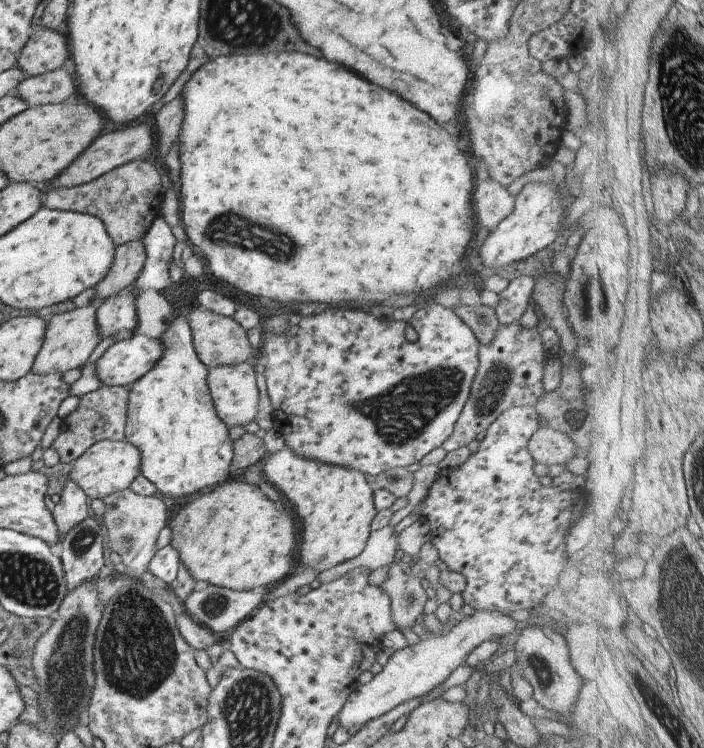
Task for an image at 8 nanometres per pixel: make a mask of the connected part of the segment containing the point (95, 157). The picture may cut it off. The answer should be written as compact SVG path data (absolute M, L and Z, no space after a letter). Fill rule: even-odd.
M134 124L134 126L120 127L120 130L105 133L104 136L96 137L94 142L80 154L71 166L68 166L62 174L58 174L56 178L58 188L72 188L72 186L82 186L88 184L91 180L100 178L103 174L114 170L116 167L122 166L134 160L141 160L150 153L154 148L155 134L152 134L152 128L148 124Z

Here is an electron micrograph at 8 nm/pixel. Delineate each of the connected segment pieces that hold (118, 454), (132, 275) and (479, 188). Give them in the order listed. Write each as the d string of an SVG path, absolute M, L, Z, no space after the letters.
M101 440L92 444L84 454L73 462L71 480L90 498L104 499L128 489L141 472L141 453L128 441Z
M142 239L117 246L110 272L104 276L104 280L100 280L94 286L96 296L92 304L104 302L108 296L120 294L124 288L135 283L142 272L145 260L146 248Z
M496 180L476 182L474 210L478 216L478 227L487 228L489 231L496 228L504 218L510 216L516 199L508 192L508 188L504 188Z

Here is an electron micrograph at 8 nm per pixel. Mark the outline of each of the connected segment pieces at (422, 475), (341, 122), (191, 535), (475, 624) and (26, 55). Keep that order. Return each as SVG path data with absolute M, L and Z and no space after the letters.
M438 465L423 466L419 471L413 473L414 483L413 488L407 495L408 504L402 510L393 513L389 525L396 526L401 522L410 512L415 510L415 507L424 500L432 484L438 479L443 471Z
M274 52L274 54L248 54L248 56L222 56L222 58L216 58L216 60L212 60L212 62L208 62L208 64L206 64L206 63L205 63L205 64L203 64L203 65L202 65L202 66L201 66L201 67L200 67L200 68L198 68L198 70L196 70L196 71L195 71L195 72L193 72L193 73L192 73L192 74L191 74L191 77L190 77L190 79L189 79L189 80L188 80L188 81L187 81L187 82L185 82L185 84L184 84L184 86L183 86L183 88L182 88L182 92L180 92L180 94L179 94L179 95L180 95L180 96L182 96L182 98L184 98L184 118L182 118L182 124L181 124L181 126L180 126L180 132L179 132L179 138L178 138L178 142L179 142L179 150L178 150L178 156L179 156L179 160L180 160L180 167L181 167L181 170L180 170L180 180L181 180L181 182L180 182L180 184L182 184L182 186L180 186L180 194L181 194L181 195L182 195L182 216L181 216L181 218L182 218L182 220L183 220L183 226L184 226L184 227L186 227L186 228L185 228L185 233L186 233L186 235L187 235L187 236L188 236L188 245L190 245L190 246L191 246L191 247L192 247L192 248L193 248L193 250L194 250L194 251L195 251L195 253L198 253L198 256L199 256L199 257L200 257L200 258L201 258L201 259L202 259L202 260L203 260L203 261L204 261L204 262L208 262L208 268L210 268L210 272L212 272L212 274L214 274L214 276L216 276L216 278L218 278L218 280L222 280L222 282L228 282L228 284L231 284L231 285L232 285L232 286L234 286L234 288L238 288L238 290L240 290L240 292L246 292L246 294L250 294L250 296L254 296L254 298L268 298L268 300L274 300L274 302L303 302L303 303L308 303L308 302L309 302L309 303L314 303L314 302L324 302L324 306L326 306L326 304L328 304L328 306L336 306L336 304L344 304L344 302L382 302L382 300L384 300L384 294L396 294L396 264L398 264L398 294L402 294L402 296L408 296L408 294L414 294L414 296L420 296L420 292L426 292L426 294L430 294L430 293L431 293L431 292L428 292L428 290L434 290L434 288L439 288L439 287L443 287L443 286L444 286L444 285L446 285L446 286L449 286L449 285L451 285L451 283L452 283L452 277L453 277L453 276L454 276L454 274L455 274L455 273L457 273L457 272L458 272L458 270L456 270L456 272L454 272L454 266L458 266L458 264L460 264L460 262L462 262L462 265L463 265L463 264L464 264L464 254L466 254L466 250L468 250L468 244L470 244L470 240L472 240L472 234L474 234L474 224L476 224L476 222L474 222L474 210L472 210L472 188L474 188L474 184L472 184L472 182L474 182L474 174L472 174L472 168L470 168L470 166L468 166L468 160L466 160L466 156L464 156L464 154L462 154L462 152L460 152L460 148L458 148L458 140L456 140L456 138L454 138L454 136L452 136L452 134L450 134L450 132L448 132L448 130L446 130L446 128L442 128L442 126L438 126L438 124L436 124L436 122L434 122L434 120L432 120L432 118L430 118L430 116L428 116L428 114L424 114L424 112L420 112L420 110L418 110L418 108L414 108L414 106L412 106L412 104L408 104L408 102L406 102L406 100L402 100L402 98L400 98L400 96L396 96L396 94L392 94L392 92L388 92L388 90L384 90L384 88L378 88L378 86L376 86L376 84L372 84L372 82L368 82L368 80L366 80L366 78L360 78L360 76L356 76L356 74L354 74L354 72L350 72L350 70L346 70L346 68L344 68L344 66L340 66L340 64L336 64L336 62L328 62L328 60L324 60L324 58L312 58L312 56L308 56L308 54L300 54L300 52Z
M232 480L218 486L212 491L199 495L192 502L180 509L170 528L173 531L171 545L179 553L182 561L195 581L207 582L208 585L225 587L234 591L252 591L253 589L268 592L283 583L294 564L296 556L296 523L293 514L280 510L274 500L270 500L258 486L252 486L242 480Z
M475 609L473 615L451 628L449 634L423 639L413 646L394 651L388 664L382 668L382 672L373 676L370 682L358 684L357 688L350 692L336 716L338 729L346 728L348 731L352 726L362 727L397 706L430 693L445 682L455 669L464 664L468 655L480 644L492 641L494 637L505 637L514 632L516 620L517 615Z
M39 25L22 48L15 67L20 68L27 77L33 77L59 69L67 65L69 60L70 43L67 35Z

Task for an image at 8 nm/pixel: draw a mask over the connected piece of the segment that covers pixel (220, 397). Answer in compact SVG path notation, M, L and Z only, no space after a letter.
M246 361L238 365L208 368L207 382L218 418L229 429L235 426L247 426L256 420L259 406L256 373L256 370L254 370L254 361Z

